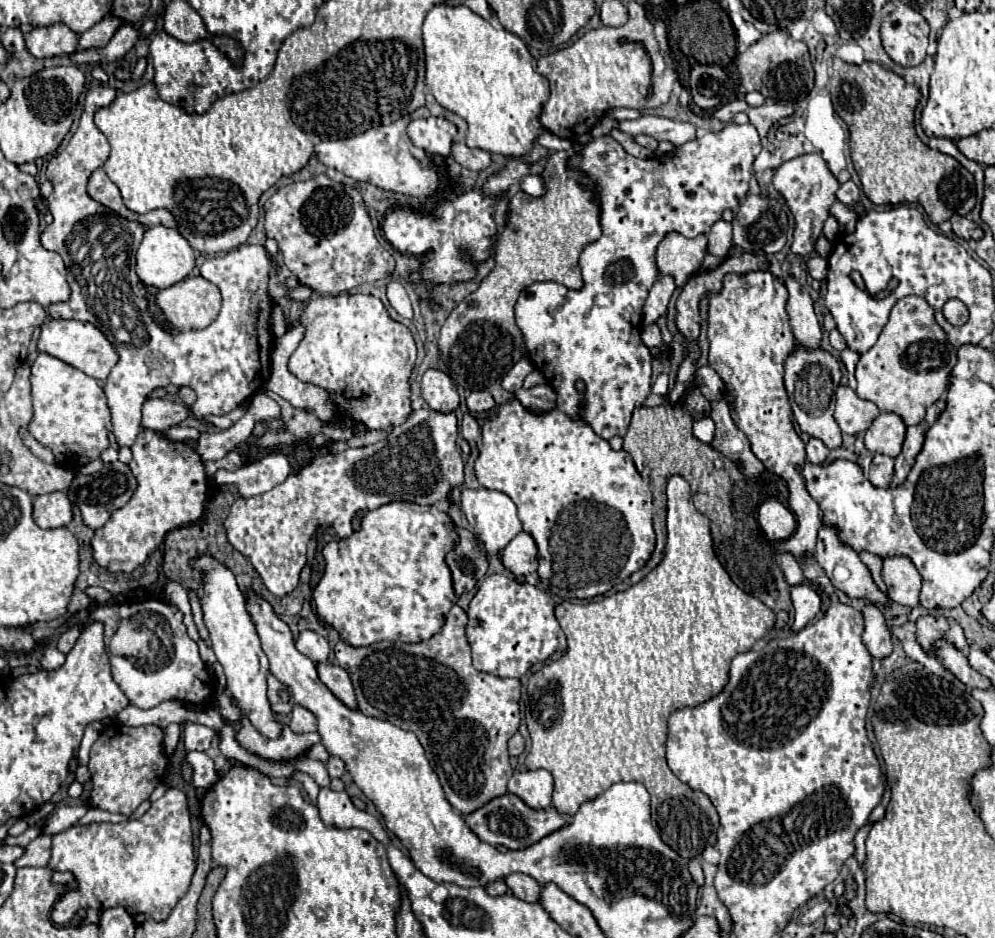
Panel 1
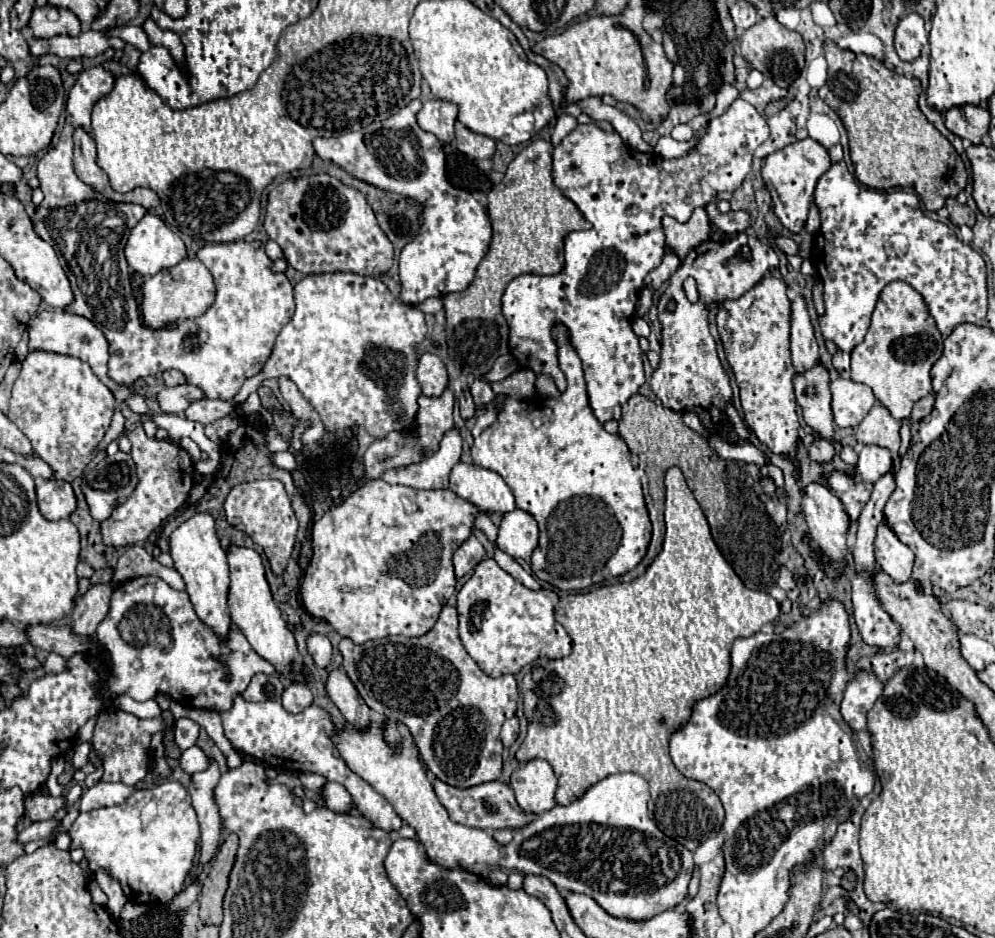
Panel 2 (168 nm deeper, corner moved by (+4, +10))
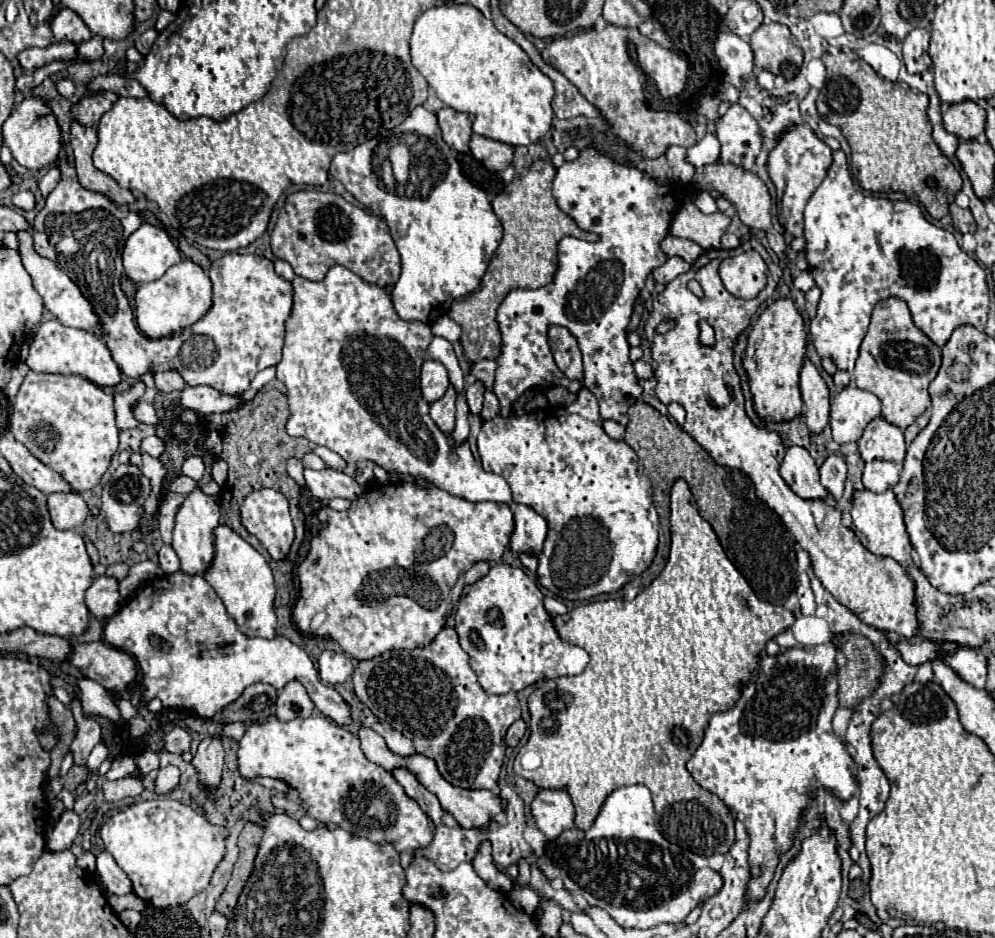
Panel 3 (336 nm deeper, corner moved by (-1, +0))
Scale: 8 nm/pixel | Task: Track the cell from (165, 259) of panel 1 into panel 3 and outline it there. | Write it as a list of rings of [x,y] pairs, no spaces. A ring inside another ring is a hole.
[[[142,223],[142,227],[128,237],[122,261],[126,275],[134,283],[150,283],[160,279],[166,269],[180,263],[182,257],[164,229]]]

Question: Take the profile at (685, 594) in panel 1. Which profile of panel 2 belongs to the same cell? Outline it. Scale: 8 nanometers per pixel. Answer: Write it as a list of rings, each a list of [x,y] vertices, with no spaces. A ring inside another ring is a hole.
[[[671,467],[667,471],[667,475],[664,477],[665,485],[665,503],[664,503],[664,521],[666,527],[665,541],[663,541],[663,549],[661,553],[657,555],[657,559],[651,563],[651,567],[639,575],[635,581],[631,583],[613,583],[613,585],[603,585],[595,591],[589,591],[589,593],[577,593],[577,595],[565,595],[559,599],[559,603],[555,605],[555,619],[565,627],[565,631],[569,633],[569,637],[573,639],[573,653],[569,657],[563,657],[563,659],[555,659],[555,661],[547,661],[545,665],[539,665],[535,667],[529,675],[525,675],[523,683],[521,683],[521,693],[523,693],[523,705],[525,705],[525,717],[529,721],[529,731],[527,731],[527,737],[523,739],[519,751],[517,751],[517,761],[519,763],[527,763],[531,759],[545,759],[557,779],[559,779],[559,787],[557,787],[557,803],[559,805],[569,805],[573,803],[575,799],[579,799],[591,785],[595,785],[597,781],[605,779],[607,775],[613,775],[613,773],[623,773],[623,771],[631,771],[631,773],[639,773],[651,787],[651,797],[655,801],[655,819],[657,819],[657,827],[671,839],[675,839],[677,843],[689,847],[689,851],[695,851],[705,839],[709,837],[715,837],[719,831],[721,831],[721,825],[723,825],[723,817],[725,817],[725,811],[723,811],[723,805],[717,797],[717,793],[713,789],[709,789],[705,783],[699,783],[699,781],[691,781],[687,779],[685,775],[681,775],[677,771],[677,767],[673,765],[671,757],[669,757],[669,737],[671,733],[679,731],[687,719],[691,717],[691,711],[693,711],[693,705],[699,701],[699,699],[705,699],[713,693],[717,693],[727,677],[729,677],[729,671],[731,671],[731,661],[729,661],[729,653],[731,653],[731,645],[735,639],[739,637],[751,637],[753,633],[757,633],[765,623],[771,623],[777,619],[777,615],[781,613],[779,609],[779,603],[763,593],[763,591],[751,591],[743,585],[743,581],[737,577],[737,573],[733,571],[733,567],[725,561],[725,557],[721,555],[721,551],[717,549],[713,537],[711,537],[711,531],[709,531],[709,525],[707,525],[707,519],[699,507],[699,503],[695,501],[691,489],[687,487],[685,483],[685,477],[681,473],[679,467]]]

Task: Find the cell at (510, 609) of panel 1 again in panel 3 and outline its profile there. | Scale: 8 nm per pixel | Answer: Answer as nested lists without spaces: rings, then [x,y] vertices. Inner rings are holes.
[[[496,563],[490,567],[488,575],[478,579],[468,593],[462,597],[456,611],[456,631],[462,649],[470,657],[470,667],[478,675],[480,685],[486,693],[504,695],[508,691],[522,691],[524,687],[540,679],[556,679],[562,675],[578,675],[588,665],[588,653],[568,641],[564,641],[552,625],[552,617],[542,605],[544,595],[538,585],[518,567]]]

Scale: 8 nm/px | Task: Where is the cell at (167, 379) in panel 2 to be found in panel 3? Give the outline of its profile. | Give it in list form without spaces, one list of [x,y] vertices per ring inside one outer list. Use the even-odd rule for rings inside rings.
[[[176,371],[154,373],[154,381],[156,381],[158,391],[162,391],[162,393],[174,393],[174,391],[182,391],[186,387],[184,379]]]

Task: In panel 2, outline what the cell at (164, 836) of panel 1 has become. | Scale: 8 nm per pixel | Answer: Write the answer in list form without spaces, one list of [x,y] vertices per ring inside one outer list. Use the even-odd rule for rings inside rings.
[[[163,781],[153,789],[137,789],[125,803],[81,813],[69,829],[71,849],[83,847],[91,871],[105,867],[121,881],[133,903],[167,903],[191,873],[201,839],[197,813],[187,789],[177,781]]]

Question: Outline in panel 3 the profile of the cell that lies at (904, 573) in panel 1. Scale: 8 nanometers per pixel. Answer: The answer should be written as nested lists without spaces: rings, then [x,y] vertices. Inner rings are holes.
[[[868,489],[858,491],[854,495],[852,501],[852,531],[858,535],[858,539],[862,541],[862,545],[866,549],[870,549],[874,555],[878,557],[890,557],[894,561],[898,561],[900,565],[910,565],[912,563],[912,545],[904,527],[904,519],[902,519],[902,509],[894,497],[892,489],[888,489],[886,493],[872,493]]]

